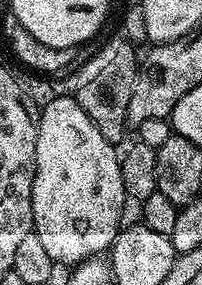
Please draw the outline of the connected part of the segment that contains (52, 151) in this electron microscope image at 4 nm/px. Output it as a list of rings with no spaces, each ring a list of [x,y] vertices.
[[[57,94],[38,113],[35,130],[35,172],[31,175],[31,227],[33,234],[41,242],[41,250],[45,250],[45,254],[49,254],[49,258],[56,265],[74,266],[82,264],[84,260],[90,260],[106,253],[124,223],[123,200],[125,201],[127,191],[121,182],[121,166],[119,165],[121,156],[118,151],[116,153],[115,151],[117,151],[116,145],[111,144],[105,138],[101,138],[101,132],[97,130],[97,126],[93,126],[93,122],[89,122],[89,114],[85,114],[85,110],[81,110],[81,106],[76,102],[74,95],[67,94],[67,96],[63,96],[63,94]]]

